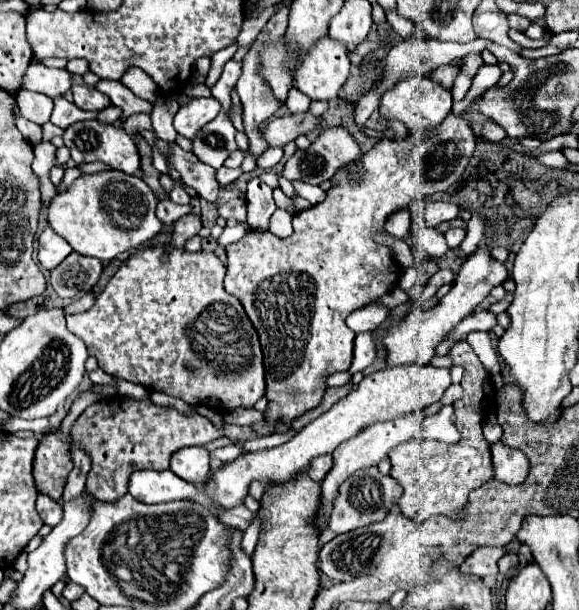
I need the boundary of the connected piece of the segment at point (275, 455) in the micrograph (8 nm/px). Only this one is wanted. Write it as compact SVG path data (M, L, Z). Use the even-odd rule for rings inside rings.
M431 365L389 367L383 371L375 371L369 377L363 377L359 387L353 389L341 401L337 401L329 411L325 411L315 421L311 421L301 431L297 431L297 435L291 441L279 447L273 447L273 449L245 453L233 463L225 463L221 469L213 471L209 483L205 485L205 491L209 491L209 497L219 507L225 507L225 509L237 507L243 503L245 495L249 493L251 481L263 481L263 483L289 481L303 467L307 467L313 457L323 455L323 453L333 453L339 443L357 435L361 427L367 427L369 423L377 423L381 419L391 419L393 415L405 415L405 411L425 409L431 403L439 401L449 385L451 385L449 369L437 369Z

